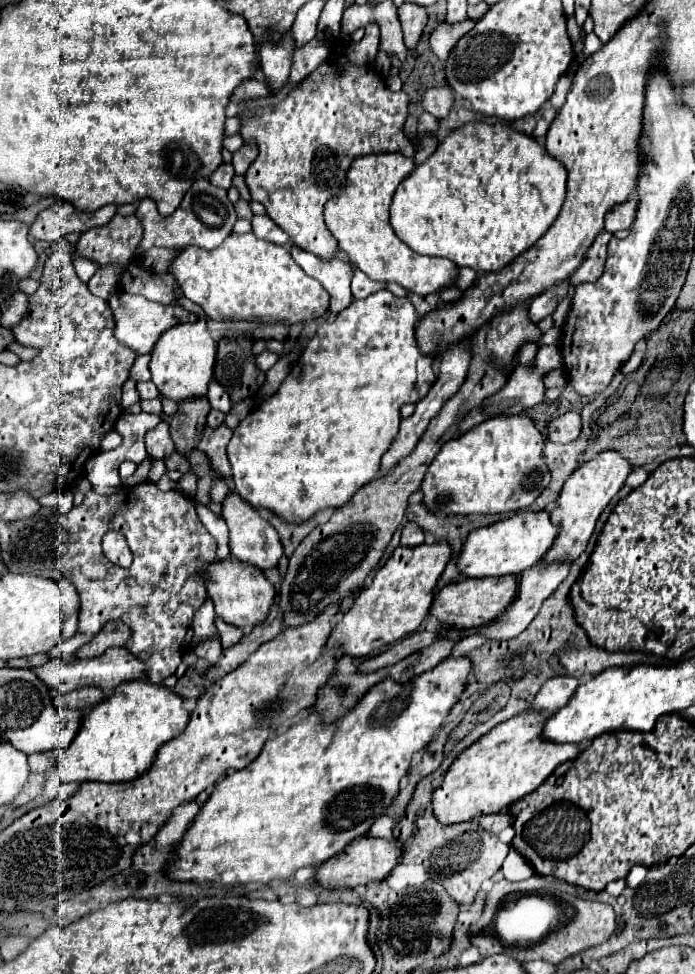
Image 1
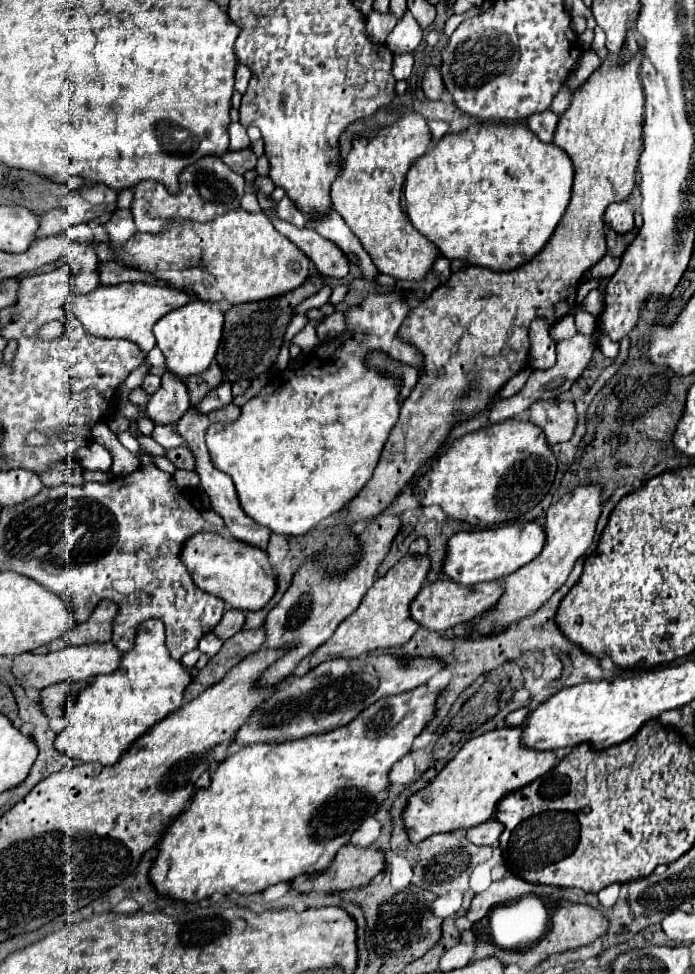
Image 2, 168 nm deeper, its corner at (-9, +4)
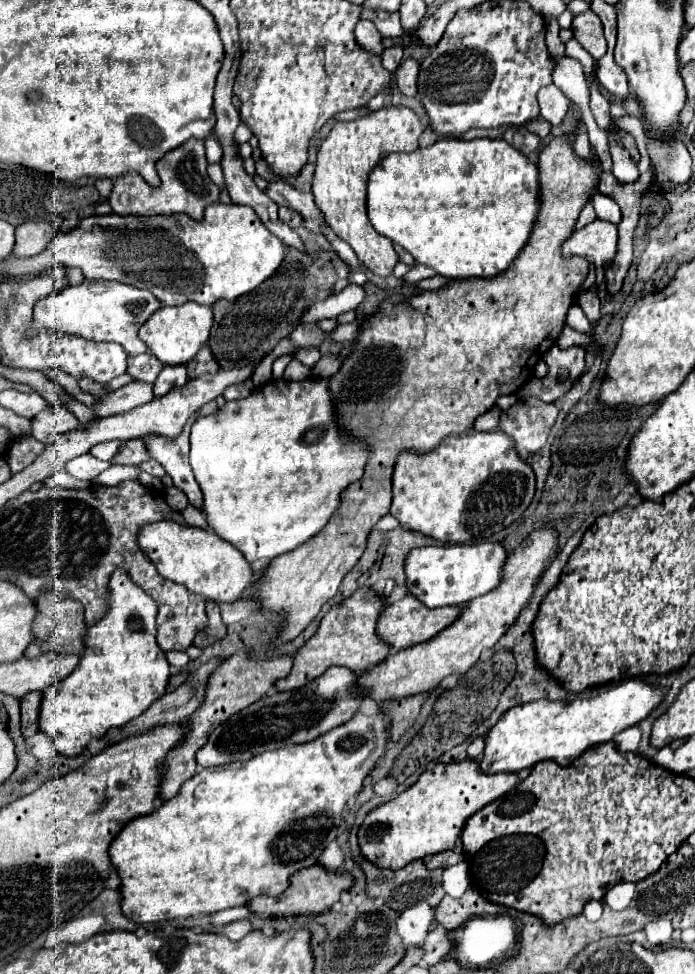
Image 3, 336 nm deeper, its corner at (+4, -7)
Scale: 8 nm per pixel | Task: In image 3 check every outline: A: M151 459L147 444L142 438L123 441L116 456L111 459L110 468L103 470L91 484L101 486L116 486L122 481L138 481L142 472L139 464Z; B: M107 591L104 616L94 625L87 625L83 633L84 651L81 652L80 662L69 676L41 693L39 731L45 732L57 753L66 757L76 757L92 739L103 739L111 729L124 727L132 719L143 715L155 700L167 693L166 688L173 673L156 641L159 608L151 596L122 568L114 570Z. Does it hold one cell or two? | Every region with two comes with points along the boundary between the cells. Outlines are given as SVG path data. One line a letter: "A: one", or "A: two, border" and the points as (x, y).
A: two, border (111, 465), (113, 463), (124, 463), (138, 466)
B: one

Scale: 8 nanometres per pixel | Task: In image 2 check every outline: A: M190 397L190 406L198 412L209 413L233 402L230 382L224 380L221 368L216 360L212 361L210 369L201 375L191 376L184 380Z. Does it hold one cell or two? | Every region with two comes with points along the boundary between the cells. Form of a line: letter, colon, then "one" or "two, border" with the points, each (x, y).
A: two, border (224, 381), (211, 389), (197, 403), (196, 407)

